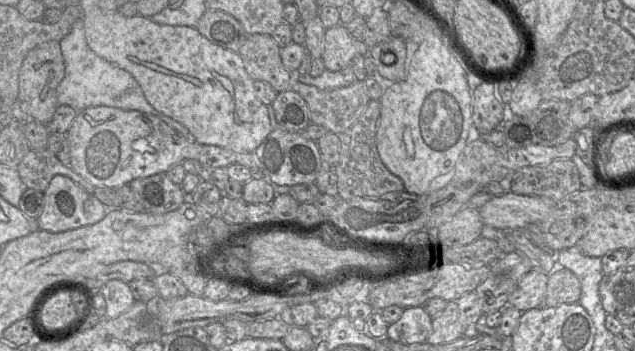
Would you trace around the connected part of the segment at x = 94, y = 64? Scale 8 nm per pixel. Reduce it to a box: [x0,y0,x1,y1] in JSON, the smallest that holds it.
[56,17,194,140]

